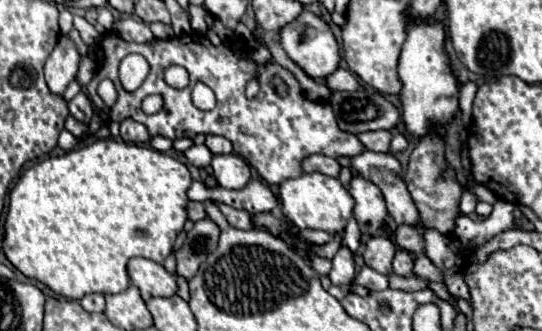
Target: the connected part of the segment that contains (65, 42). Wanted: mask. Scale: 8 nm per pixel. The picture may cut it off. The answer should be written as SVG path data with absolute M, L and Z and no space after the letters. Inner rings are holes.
M62 34L56 48L50 52L50 56L46 58L46 64L44 64L46 82L54 94L64 94L66 86L78 74L80 60L82 60L82 56L78 52L78 46L68 36Z

